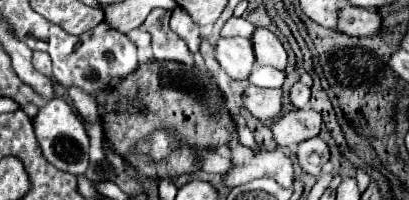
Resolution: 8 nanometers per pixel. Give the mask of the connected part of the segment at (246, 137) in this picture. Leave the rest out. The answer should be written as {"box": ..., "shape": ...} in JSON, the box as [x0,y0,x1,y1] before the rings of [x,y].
{"box":[233,110,261,152],"shape":[[[239,110],[233,112],[233,120],[235,120],[235,124],[237,124],[239,142],[241,142],[243,146],[247,146],[247,148],[253,148],[253,150],[259,150],[259,152],[261,152],[261,148],[257,146],[257,142],[255,142],[255,138],[253,138],[253,132],[245,126],[245,120],[243,120],[243,116],[239,114]]]}

